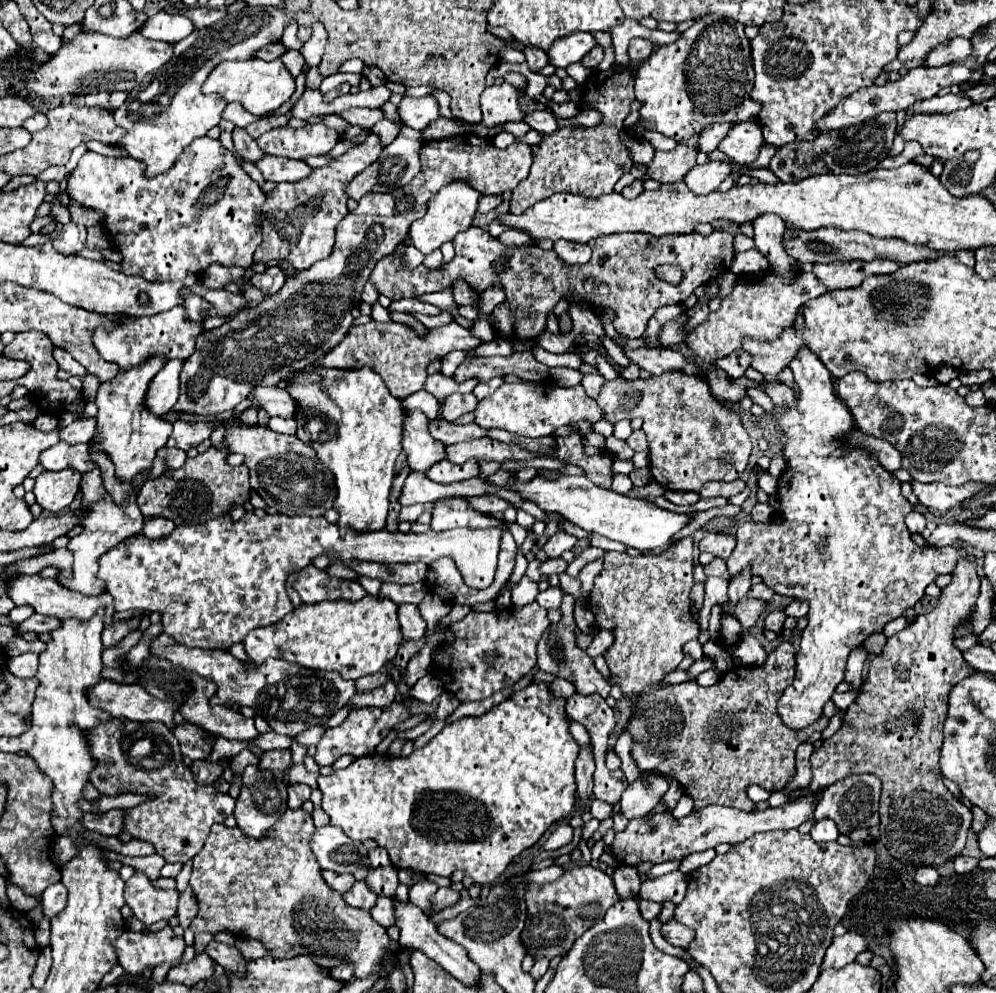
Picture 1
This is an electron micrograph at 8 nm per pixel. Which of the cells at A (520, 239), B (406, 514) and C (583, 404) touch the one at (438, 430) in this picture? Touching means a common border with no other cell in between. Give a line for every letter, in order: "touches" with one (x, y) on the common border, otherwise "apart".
A: apart
B: apart
C: touches (480, 426)

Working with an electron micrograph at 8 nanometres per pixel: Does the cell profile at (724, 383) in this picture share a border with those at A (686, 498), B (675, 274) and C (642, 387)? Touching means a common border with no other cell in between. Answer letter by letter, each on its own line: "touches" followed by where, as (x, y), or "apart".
A: apart
B: apart
C: touches (712, 394)

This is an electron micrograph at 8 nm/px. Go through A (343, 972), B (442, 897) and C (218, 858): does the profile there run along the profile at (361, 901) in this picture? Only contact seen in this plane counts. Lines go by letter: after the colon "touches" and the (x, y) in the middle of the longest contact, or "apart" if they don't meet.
A: apart
B: apart
C: touches (353, 906)

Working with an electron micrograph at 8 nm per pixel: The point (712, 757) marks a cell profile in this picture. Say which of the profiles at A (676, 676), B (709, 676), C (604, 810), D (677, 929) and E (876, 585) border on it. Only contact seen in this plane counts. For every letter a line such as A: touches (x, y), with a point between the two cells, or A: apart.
A: touches (672, 684)
B: touches (708, 686)
C: apart
D: apart
E: touches (779, 699)

